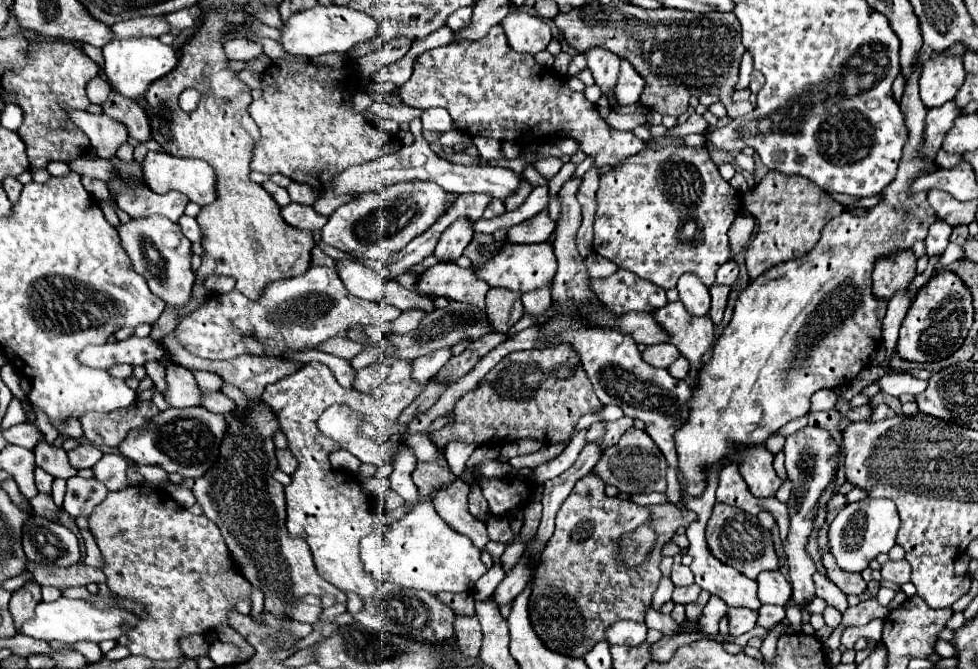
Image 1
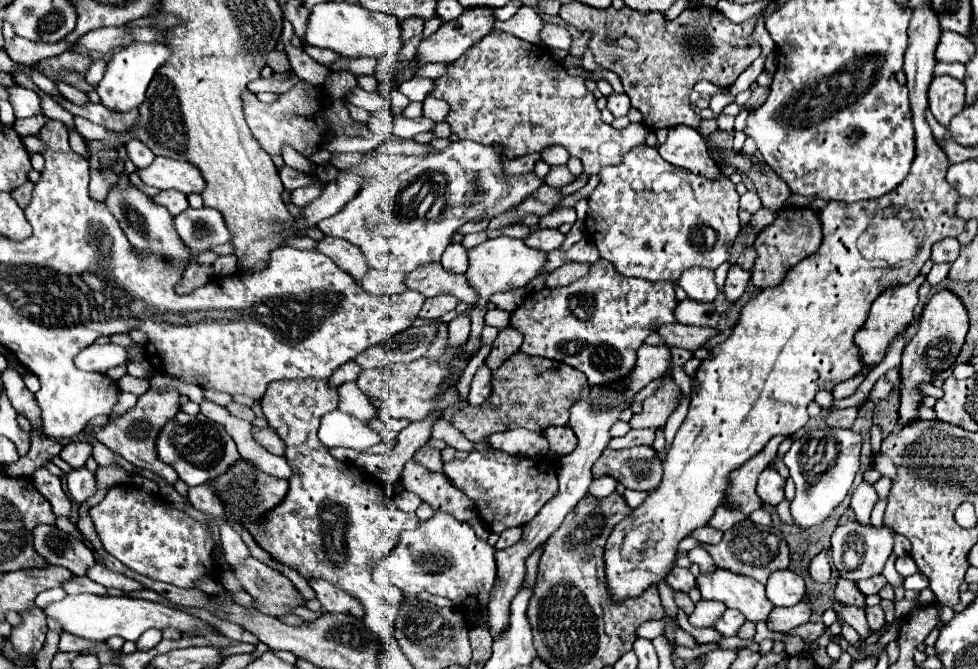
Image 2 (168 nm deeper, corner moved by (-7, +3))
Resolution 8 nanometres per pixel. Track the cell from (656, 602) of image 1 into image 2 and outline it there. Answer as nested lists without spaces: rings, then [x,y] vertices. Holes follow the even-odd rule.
[[[663,618],[663,620],[659,620],[659,622],[645,622],[645,624],[641,624],[641,626],[637,628],[637,638],[649,638],[649,640],[657,638],[657,636],[661,634],[665,622],[667,622],[667,620]]]

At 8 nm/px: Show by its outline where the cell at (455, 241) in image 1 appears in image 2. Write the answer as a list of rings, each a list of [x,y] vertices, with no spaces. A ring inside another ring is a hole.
[[[449,244],[449,248],[443,252],[441,264],[445,270],[453,274],[465,274],[467,272],[467,250],[461,244]]]

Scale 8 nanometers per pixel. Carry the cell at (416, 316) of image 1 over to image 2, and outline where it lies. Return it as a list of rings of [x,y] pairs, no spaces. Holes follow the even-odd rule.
[[[449,294],[427,298],[423,304],[423,310],[421,310],[421,318],[429,318],[429,320],[439,318],[449,310],[455,310],[457,304],[459,304],[459,300],[455,296],[449,296]]]

